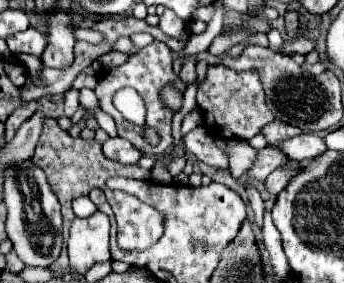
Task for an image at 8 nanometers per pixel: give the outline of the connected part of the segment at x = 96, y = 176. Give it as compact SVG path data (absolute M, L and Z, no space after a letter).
M45 118L45 126L41 132L41 138L37 142L35 154L33 154L35 164L39 164L49 178L49 184L57 192L57 198L63 206L63 216L65 216L65 230L69 230L71 222L75 220L71 202L77 196L87 196L93 188L107 188L105 180L111 176L125 176L125 178L137 178L137 180L149 180L151 172L139 166L123 166L119 162L111 162L103 156L101 144L99 142L87 142L83 138L73 138L69 132L61 130L55 118Z

